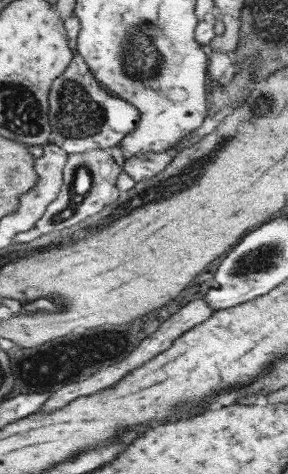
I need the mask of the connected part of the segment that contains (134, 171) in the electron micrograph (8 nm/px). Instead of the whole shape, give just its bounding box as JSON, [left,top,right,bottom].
[123,151,174,183]

